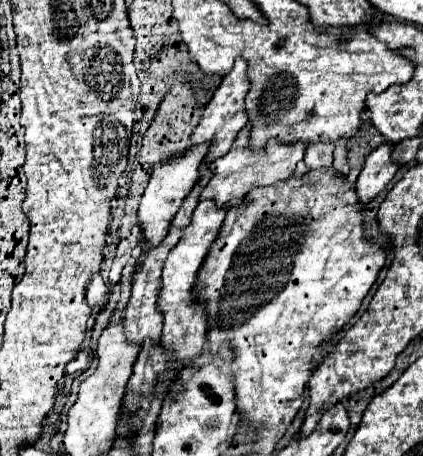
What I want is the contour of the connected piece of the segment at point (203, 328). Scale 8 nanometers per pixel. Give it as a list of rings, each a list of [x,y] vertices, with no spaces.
[[[212,200],[198,202],[184,238],[170,252],[162,270],[162,292],[158,296],[158,306],[164,312],[162,346],[166,348],[166,352],[172,354],[176,352],[180,366],[184,366],[190,358],[194,358],[206,342],[208,320],[204,320],[204,308],[196,308],[196,304],[192,304],[192,288],[196,284],[196,272],[200,272],[200,264],[204,264],[204,256],[208,256],[208,248],[212,248],[212,244],[216,242],[224,218],[226,210],[216,208],[216,202]]]

